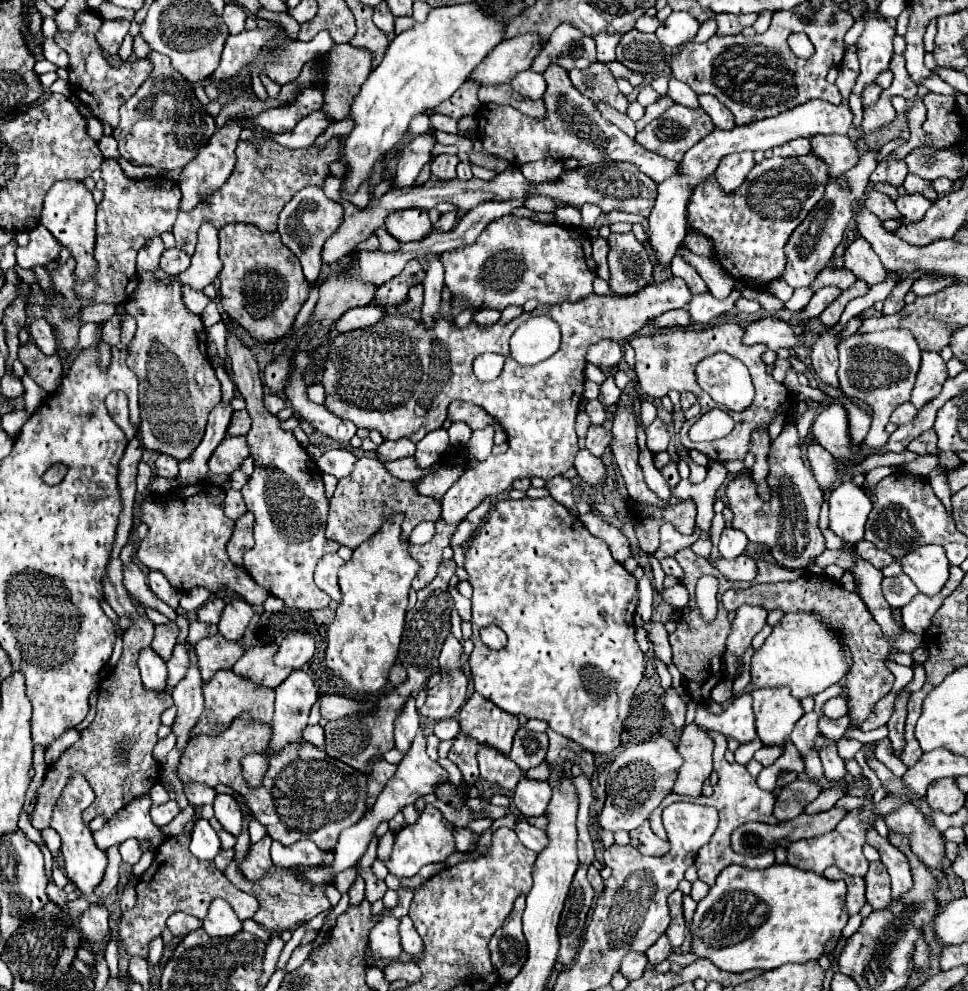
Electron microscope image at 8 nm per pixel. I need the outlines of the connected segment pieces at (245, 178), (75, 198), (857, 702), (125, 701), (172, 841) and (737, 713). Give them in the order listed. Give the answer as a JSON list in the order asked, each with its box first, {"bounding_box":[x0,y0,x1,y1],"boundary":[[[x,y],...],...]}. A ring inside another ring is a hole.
[{"bounding_box":[172,136,342,256],"boundary":[[[334,136],[328,140],[328,144],[318,150],[314,146],[310,148],[286,148],[280,146],[268,138],[260,140],[238,140],[236,148],[236,168],[232,176],[224,182],[218,192],[208,196],[198,208],[184,212],[178,212],[176,226],[172,232],[176,232],[176,248],[188,252],[190,256],[194,254],[196,242],[198,242],[198,230],[204,222],[214,224],[218,230],[226,224],[236,224],[236,222],[246,222],[254,224],[256,228],[262,228],[264,232],[274,232],[276,230],[276,218],[280,210],[284,208],[286,202],[292,200],[292,196],[306,188],[306,186],[324,186],[324,180],[330,176],[330,162],[340,160],[340,146],[342,146],[342,136]]]},{"bounding_box":[40,180,96,298],"boundary":[[[60,180],[56,182],[46,198],[44,198],[44,208],[42,208],[42,218],[40,224],[44,224],[52,236],[64,244],[72,256],[76,258],[76,276],[78,276],[78,284],[76,290],[82,298],[90,298],[94,292],[94,236],[96,236],[96,202],[92,198],[92,192],[86,190],[86,186],[78,180]]]},{"bounding_box":[722,574,894,726],"boundary":[[[814,574],[800,576],[794,582],[778,582],[778,584],[756,584],[746,590],[726,590],[722,594],[722,604],[728,612],[738,610],[744,604],[750,606],[762,606],[768,610],[780,608],[784,612],[798,612],[798,610],[812,610],[820,612],[834,628],[846,636],[846,644],[850,644],[850,650],[854,652],[854,666],[846,674],[846,696],[848,696],[848,716],[850,720],[860,726],[862,720],[872,712],[874,704],[886,696],[886,692],[892,690],[894,676],[892,672],[884,666],[884,660],[890,652],[891,645],[888,636],[882,632],[862,598],[854,592],[846,592],[838,582],[828,580],[828,578],[818,578]]]},{"bounding_box":[32,438,172,830],"boundary":[[[134,438],[128,442],[126,452],[120,460],[118,488],[120,488],[122,512],[118,518],[118,530],[116,530],[116,540],[114,540],[114,548],[110,554],[110,562],[106,566],[106,574],[102,576],[106,602],[112,606],[112,610],[118,616],[130,616],[132,624],[122,636],[124,652],[122,652],[114,672],[106,680],[102,680],[102,684],[98,688],[98,704],[96,704],[94,722],[86,730],[82,730],[82,738],[74,746],[70,746],[54,764],[48,766],[44,784],[38,788],[38,804],[32,814],[32,826],[38,830],[44,830],[50,826],[50,812],[54,808],[54,800],[58,800],[74,772],[82,772],[96,794],[94,804],[84,812],[86,822],[94,820],[96,816],[112,818],[130,800],[146,794],[158,782],[158,776],[160,776],[158,774],[160,764],[152,758],[152,750],[154,750],[154,744],[158,742],[156,732],[160,728],[160,714],[172,706],[172,696],[162,696],[166,692],[148,690],[138,676],[138,664],[136,664],[138,652],[140,652],[140,648],[150,644],[150,640],[154,636],[154,624],[136,612],[136,606],[132,604],[130,594],[122,584],[122,560],[120,560],[120,550],[126,546],[130,530],[132,530],[136,466],[138,466],[140,458],[142,458],[142,446],[140,446],[140,440]]]},{"bounding_box":[118,834,258,958],"boundary":[[[184,834],[166,838],[164,844],[160,844],[156,850],[152,868],[138,878],[138,886],[136,886],[138,902],[132,910],[122,914],[122,924],[118,930],[118,938],[122,940],[130,956],[146,958],[150,940],[162,934],[162,928],[166,926],[168,916],[172,916],[174,912],[186,912],[204,920],[208,906],[218,896],[224,898],[234,908],[240,920],[252,918],[254,912],[258,910],[258,900],[254,900],[254,896],[246,892],[238,892],[238,888],[234,888],[226,880],[226,876],[214,866],[212,860],[210,862],[196,860],[196,856],[190,854],[188,844],[190,844],[190,838]]]},{"bounding_box":[694,692,756,744],"boundary":[[[744,692],[744,694],[736,696],[722,716],[710,714],[704,706],[700,706],[696,710],[694,722],[700,724],[702,728],[714,728],[716,732],[722,732],[724,736],[732,736],[740,744],[752,742],[756,736],[754,712],[752,712],[752,694]]]}]

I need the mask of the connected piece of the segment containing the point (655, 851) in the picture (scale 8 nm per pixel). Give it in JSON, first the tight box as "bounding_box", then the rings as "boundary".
{"bounding_box":[630,820,670,856],"boundary":[[[650,820],[630,832],[630,844],[646,856],[664,856],[670,850],[668,840],[662,840],[652,832]]]}

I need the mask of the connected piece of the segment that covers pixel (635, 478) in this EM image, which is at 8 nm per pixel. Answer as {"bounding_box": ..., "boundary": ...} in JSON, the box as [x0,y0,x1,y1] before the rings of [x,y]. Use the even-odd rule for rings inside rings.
{"bounding_box":[612,404,668,508],"boundary":[[[618,404],[614,422],[612,422],[612,434],[614,434],[614,460],[618,464],[620,474],[624,476],[628,496],[636,502],[650,504],[656,508],[668,508],[668,502],[662,502],[644,482],[642,468],[638,464],[638,446],[636,446],[636,426],[638,418],[632,408],[632,404]]]}

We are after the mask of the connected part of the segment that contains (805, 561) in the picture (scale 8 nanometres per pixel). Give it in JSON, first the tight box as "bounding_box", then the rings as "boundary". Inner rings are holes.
{"bounding_box":[726,424,824,570],"boundary":[[[788,424],[778,438],[772,440],[768,454],[768,488],[770,500],[764,500],[758,494],[758,486],[752,480],[752,474],[738,476],[726,486],[728,508],[734,512],[732,526],[742,530],[750,542],[768,546],[774,560],[788,570],[812,566],[814,560],[824,552],[824,536],[818,528],[818,514],[822,506],[822,492],[812,472],[804,466],[800,456],[800,436],[796,426]]]}

